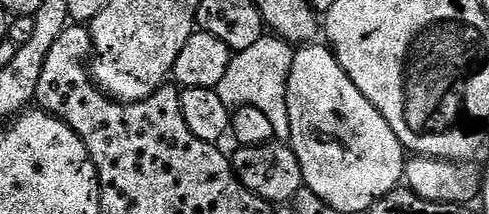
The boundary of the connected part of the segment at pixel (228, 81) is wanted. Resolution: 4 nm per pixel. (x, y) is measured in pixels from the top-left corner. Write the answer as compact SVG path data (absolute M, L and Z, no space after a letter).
M272 33L262 34L261 39L255 41L255 45L236 52L230 58L227 73L223 73L223 81L219 81L215 88L230 109L254 107L261 110L271 121L274 136L281 141L288 140L291 125L291 117L287 113L287 81L294 54L294 44L279 39Z

